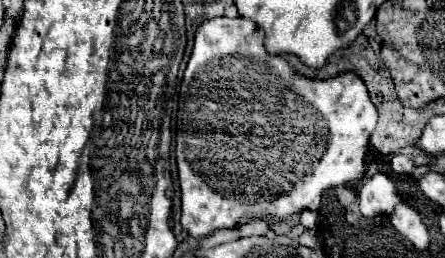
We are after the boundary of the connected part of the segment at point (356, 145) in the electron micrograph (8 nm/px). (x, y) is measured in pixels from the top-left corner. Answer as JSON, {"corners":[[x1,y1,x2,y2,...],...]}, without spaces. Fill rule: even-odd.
{"corners":[[213,17,199,25,195,31,195,45,193,53,189,57,179,97,183,101,183,113,179,113,179,123,175,131,175,157,177,157,177,169,179,169,179,185,181,185,181,225,183,229,197,239,207,237,209,233,217,229,235,229,239,223,245,223,249,219,291,219,299,211,305,209,319,209,319,199,325,189,345,185,351,181,357,181,365,173,365,153,369,145,369,137,375,131,377,125,377,109,371,105,367,87,363,81,353,73,341,73,335,79,329,81,313,81,299,77,293,73,291,65,283,57,271,57,269,53,263,53,263,33,255,29,255,23,243,19,243,17]]}

